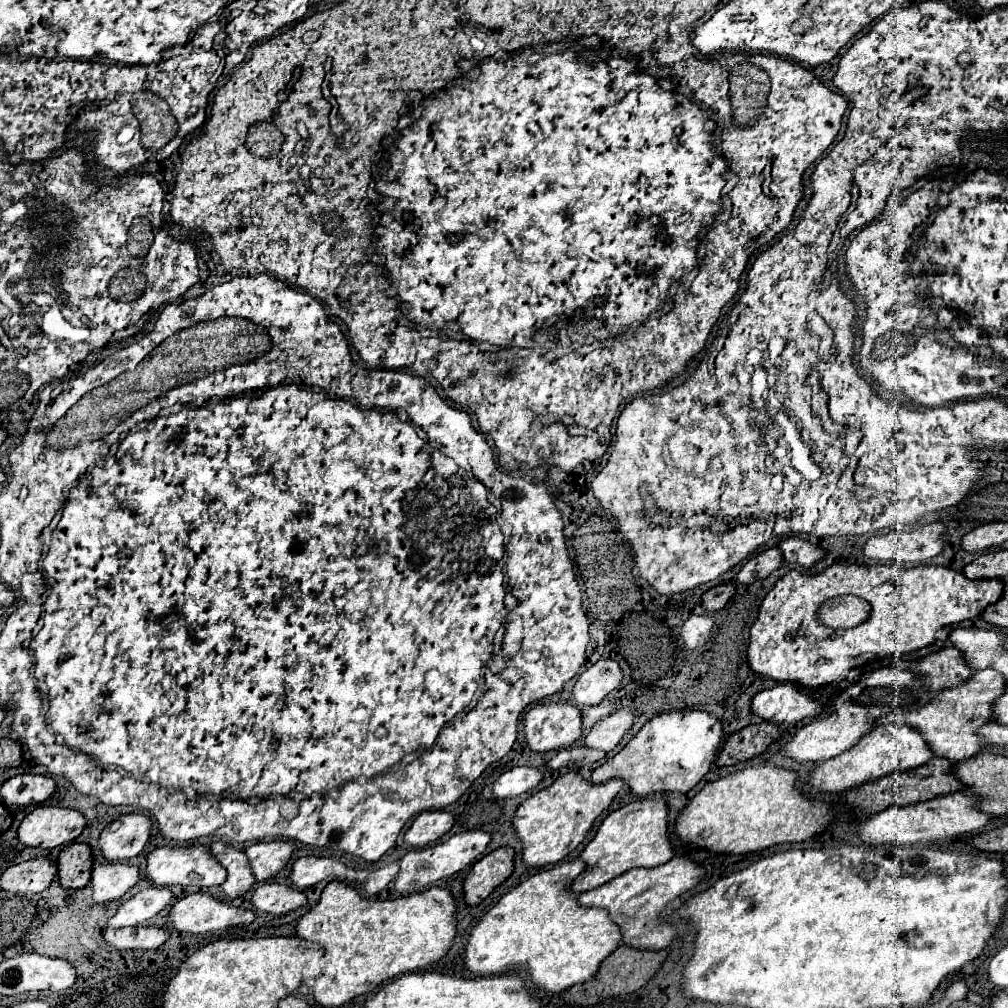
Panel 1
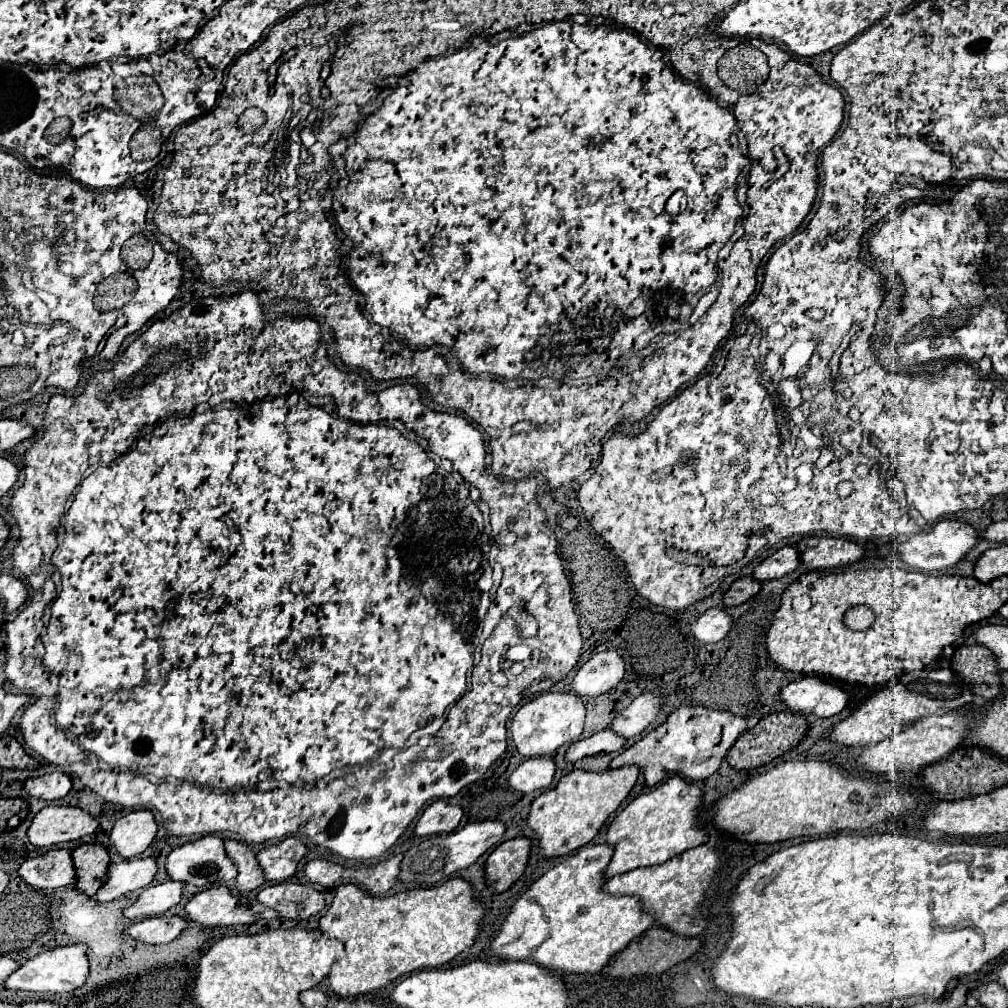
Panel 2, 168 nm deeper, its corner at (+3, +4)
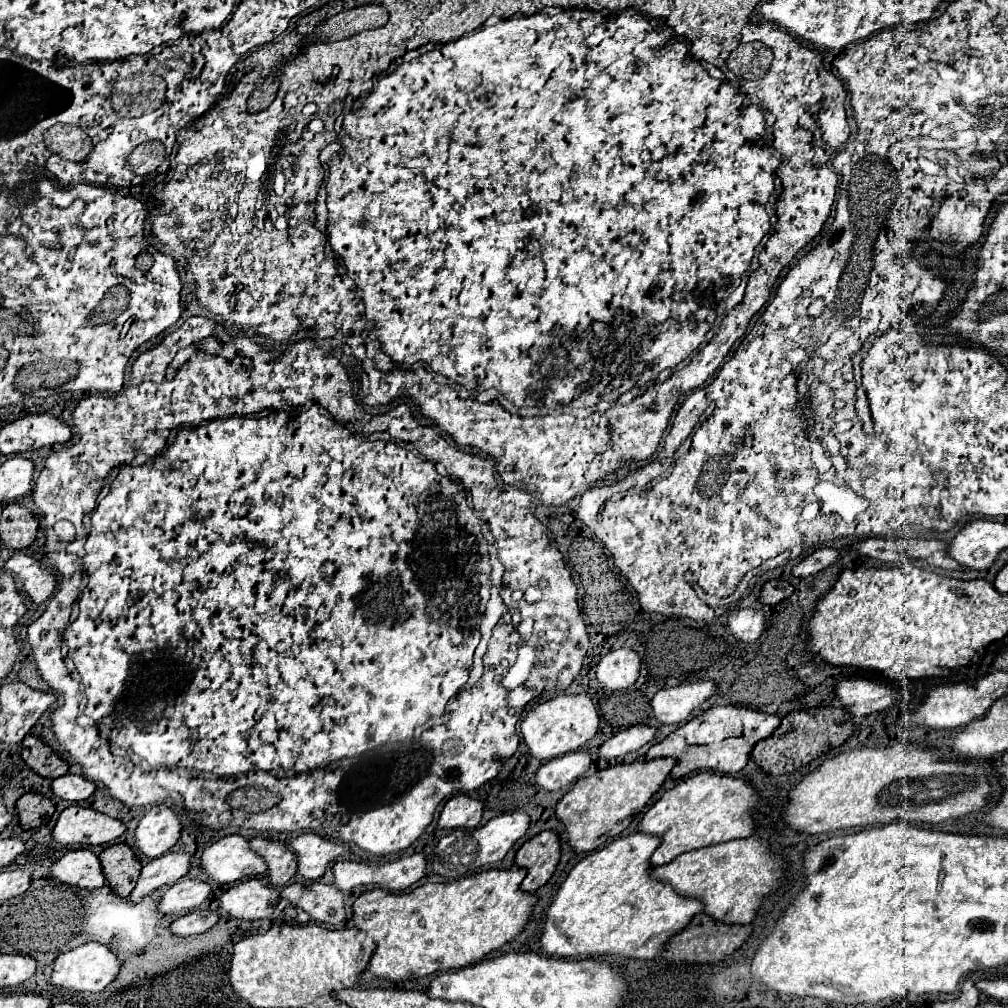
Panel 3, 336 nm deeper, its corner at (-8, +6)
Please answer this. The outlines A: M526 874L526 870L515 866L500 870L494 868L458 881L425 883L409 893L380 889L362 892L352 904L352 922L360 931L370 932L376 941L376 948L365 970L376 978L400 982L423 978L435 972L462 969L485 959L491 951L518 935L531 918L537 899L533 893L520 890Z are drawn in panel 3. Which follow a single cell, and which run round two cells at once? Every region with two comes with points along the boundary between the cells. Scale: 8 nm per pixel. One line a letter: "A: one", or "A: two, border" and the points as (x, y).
A: one

